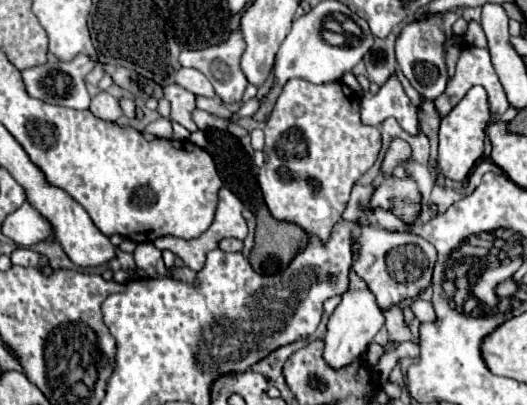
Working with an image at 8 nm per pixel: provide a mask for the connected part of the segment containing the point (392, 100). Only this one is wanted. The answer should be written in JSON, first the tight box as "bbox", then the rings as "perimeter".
{"bbox":[360,74,418,134],"perimeter":[[[392,74],[380,86],[376,96],[360,100],[360,112],[364,124],[380,124],[388,116],[394,116],[408,134],[416,134],[418,130],[416,108],[410,106],[410,100],[396,74]]]}

